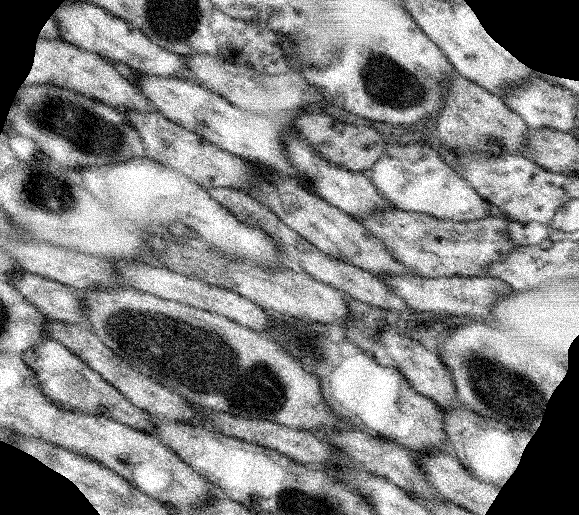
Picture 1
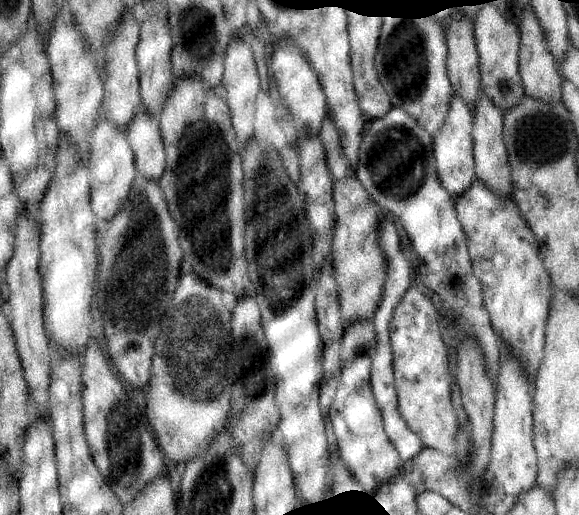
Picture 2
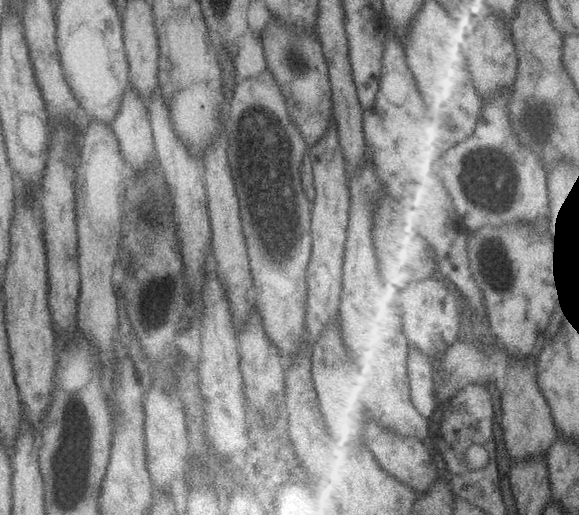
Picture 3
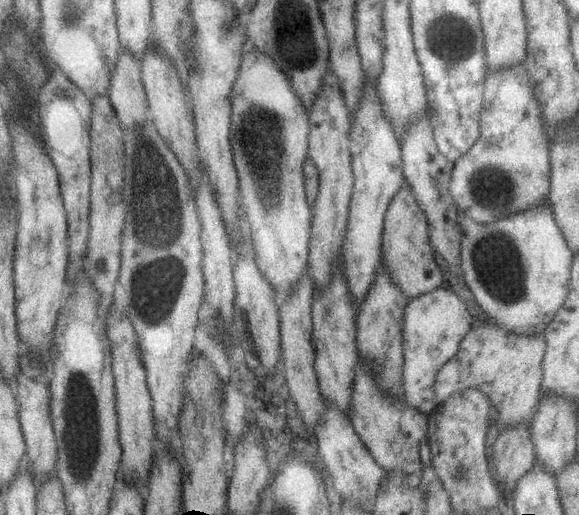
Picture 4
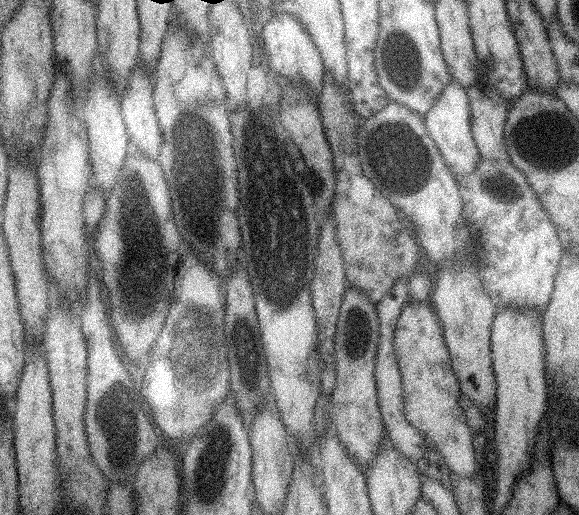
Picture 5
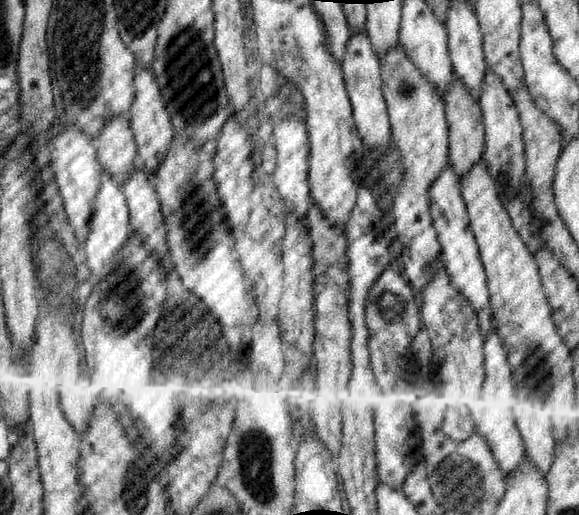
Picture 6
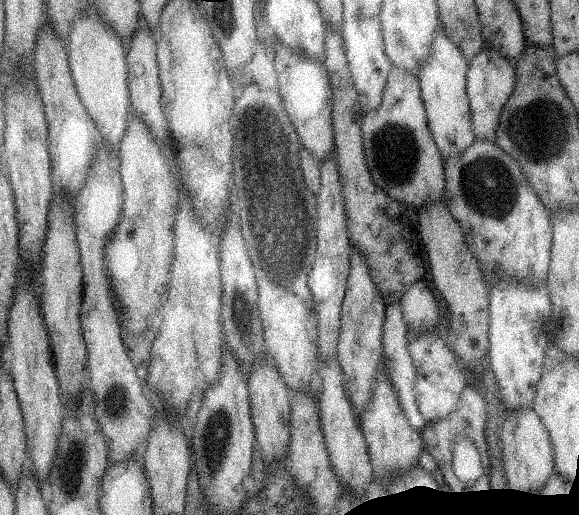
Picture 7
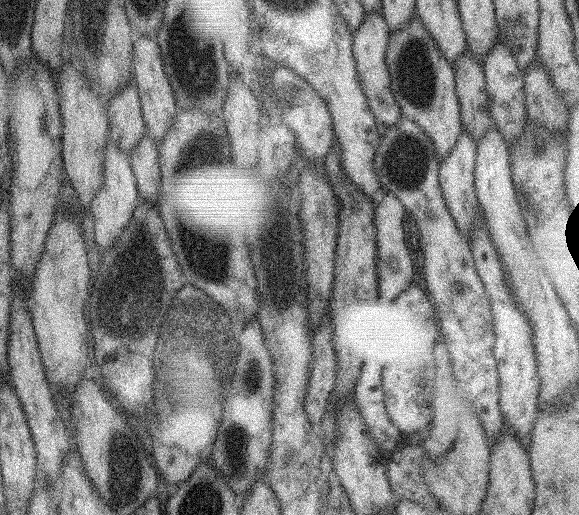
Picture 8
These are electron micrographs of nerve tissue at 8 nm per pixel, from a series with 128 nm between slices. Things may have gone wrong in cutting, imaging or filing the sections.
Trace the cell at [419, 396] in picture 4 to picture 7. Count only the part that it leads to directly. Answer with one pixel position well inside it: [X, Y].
[421, 313]

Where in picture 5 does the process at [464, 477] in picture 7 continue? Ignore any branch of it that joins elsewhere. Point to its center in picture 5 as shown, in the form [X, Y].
[430, 394]

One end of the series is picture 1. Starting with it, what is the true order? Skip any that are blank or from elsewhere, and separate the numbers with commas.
1, 4, 3, 7, 5, 2, 8, 6

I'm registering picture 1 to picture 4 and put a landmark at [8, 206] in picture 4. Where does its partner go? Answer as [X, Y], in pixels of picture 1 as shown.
[100, 485]

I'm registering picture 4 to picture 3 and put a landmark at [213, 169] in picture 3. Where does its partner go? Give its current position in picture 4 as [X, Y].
[213, 166]

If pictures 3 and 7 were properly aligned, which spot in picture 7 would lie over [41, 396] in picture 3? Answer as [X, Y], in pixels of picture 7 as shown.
[44, 389]

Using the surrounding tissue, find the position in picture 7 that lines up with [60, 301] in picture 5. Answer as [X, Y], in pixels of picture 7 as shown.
[58, 304]

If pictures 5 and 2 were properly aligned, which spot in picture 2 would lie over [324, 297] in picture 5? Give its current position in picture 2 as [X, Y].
[327, 297]

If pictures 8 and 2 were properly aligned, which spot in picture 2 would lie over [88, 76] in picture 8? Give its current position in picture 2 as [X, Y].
[85, 85]

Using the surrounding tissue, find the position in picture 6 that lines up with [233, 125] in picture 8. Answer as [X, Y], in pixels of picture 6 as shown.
[228, 128]

